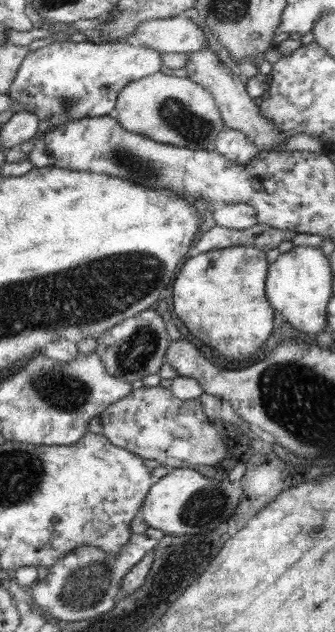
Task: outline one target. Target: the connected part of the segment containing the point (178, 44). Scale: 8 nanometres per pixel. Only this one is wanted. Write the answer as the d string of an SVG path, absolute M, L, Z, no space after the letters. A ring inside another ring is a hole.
M168 17L140 23L129 36L130 42L164 53L196 53L208 47L208 39L194 20L183 17Z

